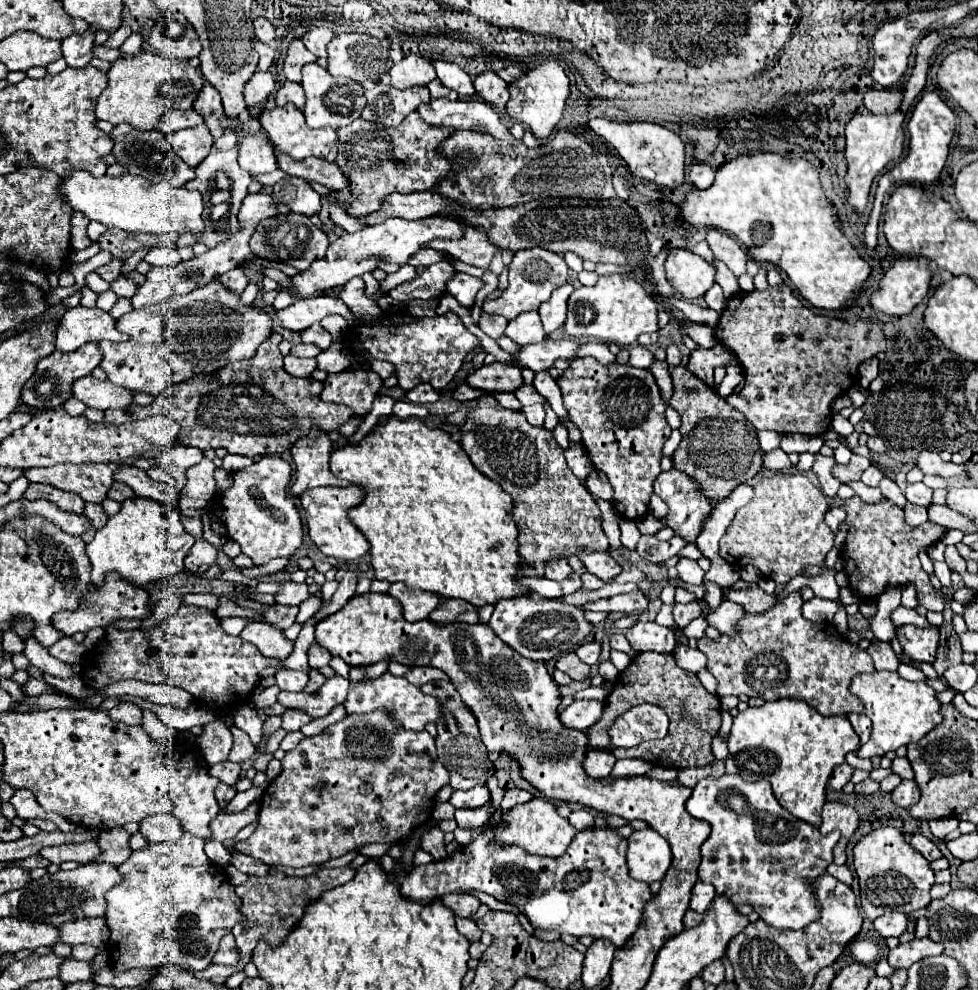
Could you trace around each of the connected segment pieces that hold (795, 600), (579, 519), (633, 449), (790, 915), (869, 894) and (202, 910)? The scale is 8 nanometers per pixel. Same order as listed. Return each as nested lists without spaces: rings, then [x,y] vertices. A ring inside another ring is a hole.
[[[794,591],[780,599],[770,611],[760,615],[748,615],[742,619],[742,633],[738,637],[720,635],[718,639],[702,637],[698,639],[698,649],[708,657],[706,669],[718,681],[718,695],[748,695],[762,697],[764,701],[798,697],[810,703],[822,715],[840,715],[840,713],[862,713],[862,701],[850,693],[850,679],[856,673],[874,671],[870,655],[858,645],[850,645],[844,637],[840,637],[832,623],[812,623],[802,617],[802,595]]]
[[[492,395],[470,401],[470,405],[468,421],[460,429],[460,445],[478,471],[510,493],[522,559],[532,565],[554,557],[570,559],[578,549],[606,551],[608,537],[602,531],[600,509],[566,465],[564,451],[558,447],[554,435],[544,427],[532,427],[522,411],[502,409]]]
[[[582,357],[570,363],[570,367],[558,379],[558,385],[562,391],[564,407],[568,411],[570,421],[574,421],[578,429],[582,431],[582,445],[594,469],[606,473],[614,489],[614,497],[612,497],[614,509],[626,519],[636,519],[648,513],[650,495],[654,493],[652,485],[660,473],[662,445],[672,433],[664,417],[666,403],[660,397],[660,389],[656,385],[654,375],[648,369],[636,369],[632,365],[620,365],[620,363],[600,365],[594,357]]]
[[[722,775],[722,777],[718,777],[718,779],[712,779],[712,777],[702,779],[702,781],[698,781],[698,785],[694,787],[692,797],[688,799],[686,807],[688,807],[688,813],[690,813],[692,817],[702,819],[702,821],[708,821],[710,827],[712,827],[710,837],[708,837],[708,839],[704,841],[704,845],[702,845],[702,863],[700,863],[700,869],[698,869],[698,875],[700,875],[700,879],[702,879],[704,883],[712,883],[712,885],[716,887],[716,893],[728,897],[734,905],[744,905],[744,903],[752,905],[754,911],[760,915],[760,919],[764,919],[770,927],[776,927],[776,929],[792,929],[792,931],[798,931],[798,929],[804,929],[806,925],[810,925],[812,921],[818,921],[818,917],[820,917],[820,905],[818,905],[818,901],[816,901],[816,893],[814,893],[814,887],[812,887],[812,885],[814,885],[814,881],[816,881],[818,877],[826,875],[826,867],[834,861],[832,849],[834,849],[834,845],[836,845],[838,839],[840,839],[840,833],[838,833],[838,831],[832,831],[832,833],[828,833],[828,835],[822,835],[816,827],[810,827],[806,821],[798,821],[792,813],[788,813],[788,811],[776,801],[776,797],[774,797],[774,793],[772,793],[772,787],[770,787],[770,783],[768,783],[766,779],[760,779],[760,781],[754,781],[754,783],[742,779],[740,775]],[[734,811],[760,811],[760,827],[754,825],[752,819],[740,817],[740,815],[736,815]]]
[[[880,827],[864,835],[854,847],[854,867],[860,879],[860,901],[870,921],[886,911],[912,913],[930,903],[934,871],[930,863],[908,845],[904,835],[894,827]]]
[[[184,833],[184,837],[176,843],[148,843],[144,849],[134,851],[128,861],[118,867],[118,871],[124,875],[124,881],[106,893],[106,919],[112,933],[108,945],[112,965],[118,971],[134,967],[152,969],[164,963],[202,971],[212,963],[220,939],[232,931],[236,921],[244,921],[236,887],[230,883],[224,869],[206,857],[204,841],[190,833]]]

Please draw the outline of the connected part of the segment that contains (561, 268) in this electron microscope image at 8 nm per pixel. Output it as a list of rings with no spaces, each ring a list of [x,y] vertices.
[[[524,249],[522,253],[516,253],[512,263],[510,263],[510,275],[508,275],[508,287],[502,293],[500,299],[496,301],[486,301],[482,309],[486,313],[496,313],[504,315],[508,321],[518,317],[524,311],[536,311],[540,303],[548,301],[552,291],[558,289],[560,285],[568,283],[568,265],[558,253],[550,253],[546,249]]]

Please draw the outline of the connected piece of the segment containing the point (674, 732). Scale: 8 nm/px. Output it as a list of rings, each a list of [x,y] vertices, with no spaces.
[[[654,651],[638,653],[632,663],[626,667],[624,673],[620,673],[614,681],[616,699],[608,701],[604,707],[602,719],[592,725],[586,733],[590,739],[590,747],[596,749],[610,749],[608,739],[606,739],[606,729],[612,725],[612,721],[628,711],[630,707],[638,703],[656,703],[660,705],[668,717],[670,717],[670,729],[664,739],[658,741],[648,741],[638,747],[630,749],[612,749],[612,753],[618,759],[644,759],[650,763],[658,763],[660,767],[674,767],[674,769],[686,769],[686,767],[704,767],[714,763],[714,753],[712,753],[712,741],[720,729],[720,701],[716,695],[708,693],[704,685],[698,681],[698,677],[692,671],[680,669],[674,661],[672,655],[662,655]]]

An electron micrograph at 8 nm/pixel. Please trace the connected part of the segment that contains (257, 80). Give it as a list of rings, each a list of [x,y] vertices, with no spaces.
[[[258,71],[246,83],[246,87],[244,87],[244,99],[246,99],[248,107],[254,107],[254,105],[260,105],[262,101],[266,101],[268,95],[272,95],[274,89],[276,89],[276,81],[274,81],[272,73],[270,71],[266,71],[266,73]]]

